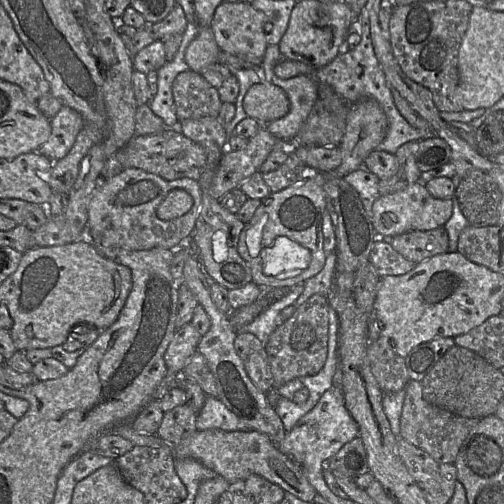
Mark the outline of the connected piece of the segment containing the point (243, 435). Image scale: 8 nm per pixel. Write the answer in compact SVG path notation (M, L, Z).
M196 430L172 446L172 450L177 458L193 458L200 461L230 484L250 475L259 475L302 501L313 502L317 495L317 491L304 475L301 465L283 454L268 436L255 430Z

